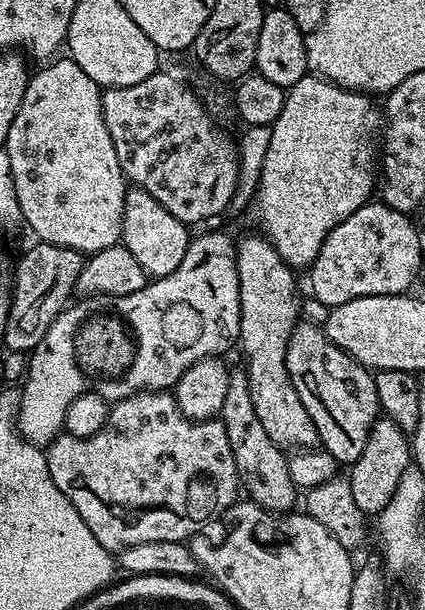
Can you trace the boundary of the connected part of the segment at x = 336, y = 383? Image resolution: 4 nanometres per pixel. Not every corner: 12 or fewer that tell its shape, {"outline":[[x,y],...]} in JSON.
{"outline":[[298,322],[287,373],[330,459],[352,465],[379,418],[374,372]]}

